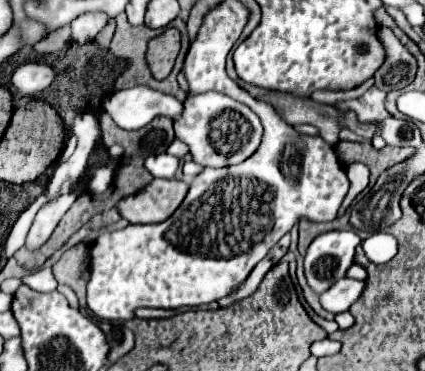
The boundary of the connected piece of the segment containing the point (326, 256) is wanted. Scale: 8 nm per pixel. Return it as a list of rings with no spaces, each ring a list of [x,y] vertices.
[[[353,230],[319,234],[305,254],[305,278],[313,292],[323,294],[353,264],[355,248],[361,238]]]

